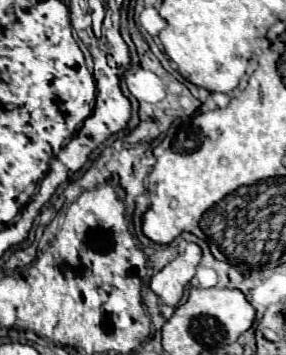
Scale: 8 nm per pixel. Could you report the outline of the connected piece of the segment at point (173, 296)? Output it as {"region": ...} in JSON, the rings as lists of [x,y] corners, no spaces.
{"region":[[[189,244],[183,254],[179,254],[173,262],[169,262],[163,270],[159,270],[151,278],[151,290],[169,306],[177,306],[185,286],[195,276],[197,264],[201,260],[203,252],[197,244]]]}

